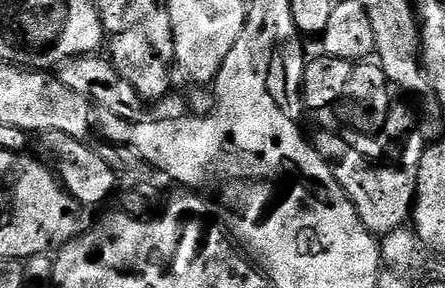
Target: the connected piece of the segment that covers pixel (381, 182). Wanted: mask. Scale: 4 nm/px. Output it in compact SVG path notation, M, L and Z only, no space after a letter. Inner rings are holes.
M323 129L314 134L313 144L316 151L325 159L329 171L333 171L333 179L341 183L345 195L353 203L361 223L369 232L386 235L394 229L404 228L412 220L415 207L415 177L408 170L394 164L383 165L365 159L345 143L342 132L330 133Z

